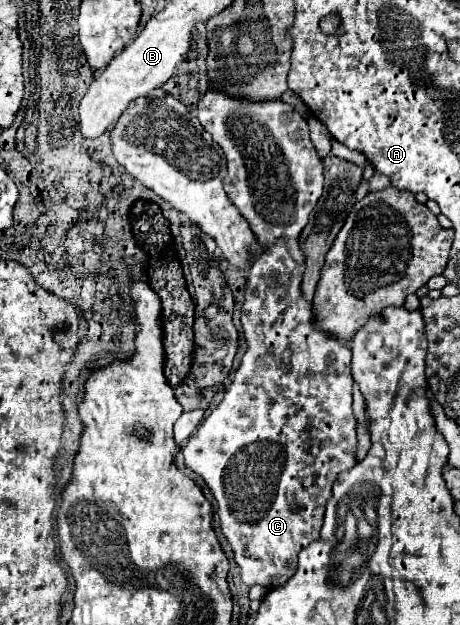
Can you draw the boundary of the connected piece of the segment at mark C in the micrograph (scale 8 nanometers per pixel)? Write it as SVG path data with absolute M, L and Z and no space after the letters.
M208 89L200 101L198 119L224 149L228 163L224 191L250 223L264 253L252 259L246 277L242 329L248 349L232 381L226 385L222 403L200 423L182 449L182 455L186 467L204 479L218 503L220 529L234 551L234 563L240 567L242 581L246 585L260 583L272 589L290 579L300 549L318 537L324 507L332 497L332 483L336 477L356 465L356 417L352 411L350 375L352 353L346 343L310 325L312 303L300 293L306 265L298 247L298 235L306 227L322 195L324 165L308 137L306 119L294 111L292 105L282 101L250 103Z

